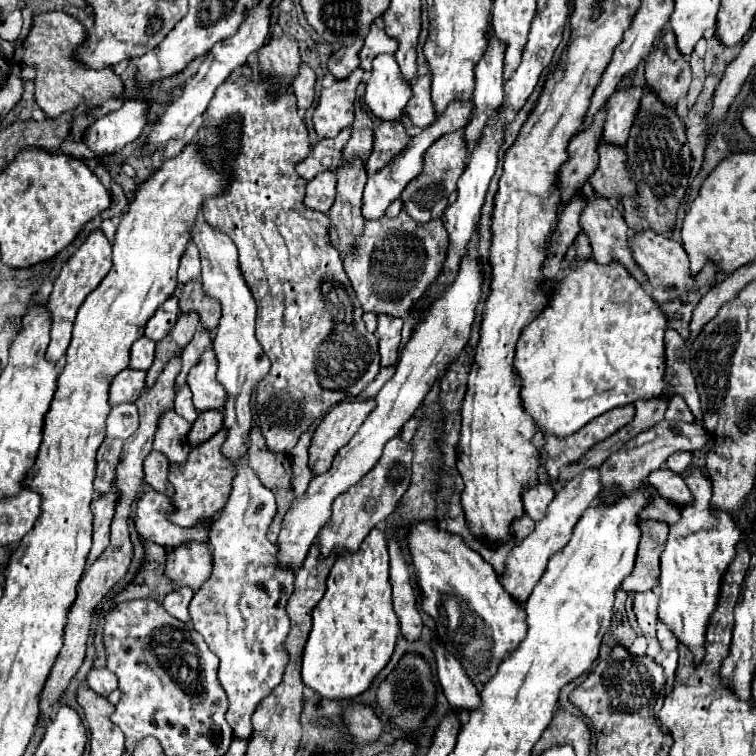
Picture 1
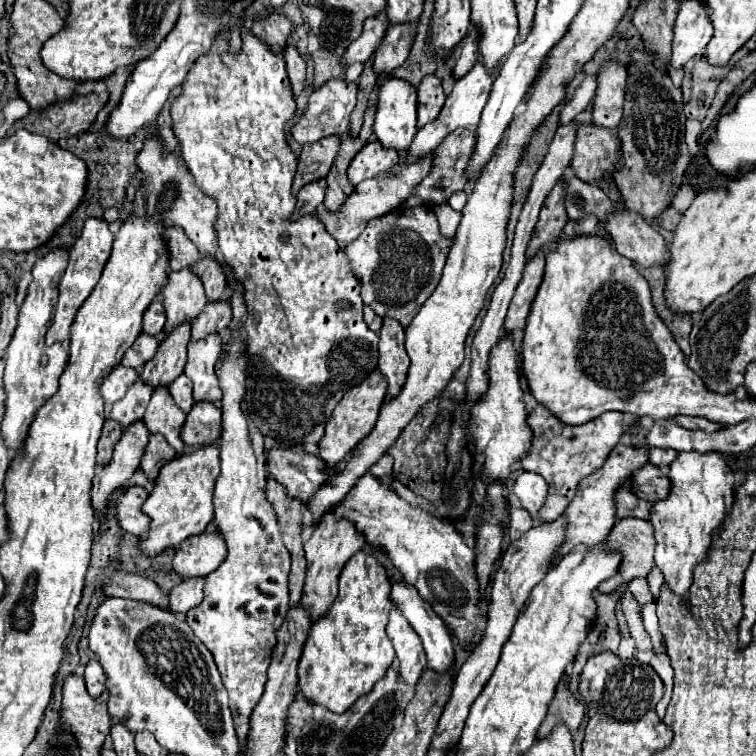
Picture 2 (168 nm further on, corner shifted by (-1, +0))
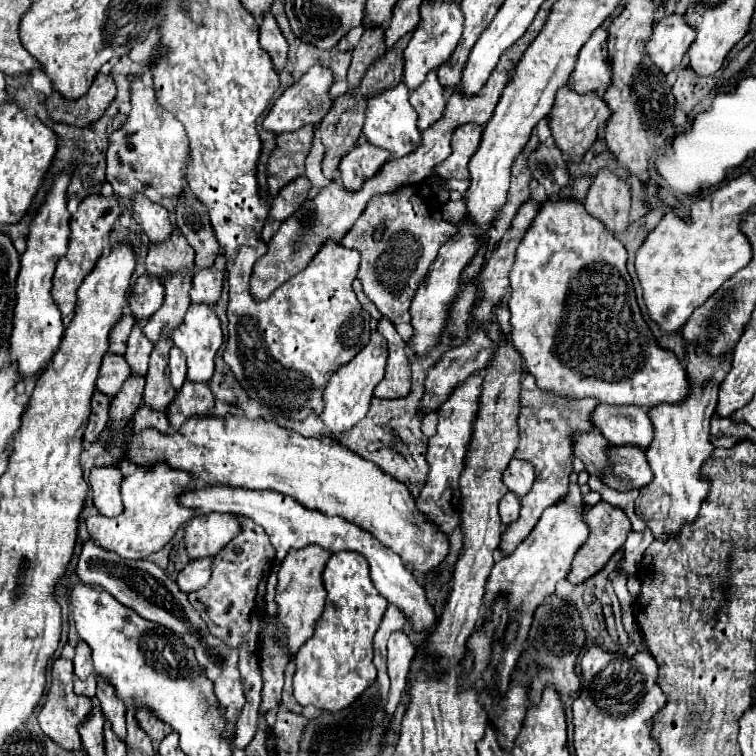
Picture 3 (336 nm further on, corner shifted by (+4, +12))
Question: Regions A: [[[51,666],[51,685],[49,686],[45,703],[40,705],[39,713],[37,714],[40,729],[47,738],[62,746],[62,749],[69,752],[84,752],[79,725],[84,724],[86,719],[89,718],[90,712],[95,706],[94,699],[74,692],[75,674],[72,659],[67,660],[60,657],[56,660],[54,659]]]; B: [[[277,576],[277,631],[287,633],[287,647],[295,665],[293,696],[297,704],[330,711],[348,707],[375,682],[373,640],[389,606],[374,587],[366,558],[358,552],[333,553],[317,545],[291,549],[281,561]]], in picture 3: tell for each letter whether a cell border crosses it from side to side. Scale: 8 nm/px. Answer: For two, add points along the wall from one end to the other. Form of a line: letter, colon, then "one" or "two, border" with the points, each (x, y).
A: one
B: two, border (333, 553), (322, 573), (326, 592), (323, 610), (315, 621), (311, 634), (292, 657)

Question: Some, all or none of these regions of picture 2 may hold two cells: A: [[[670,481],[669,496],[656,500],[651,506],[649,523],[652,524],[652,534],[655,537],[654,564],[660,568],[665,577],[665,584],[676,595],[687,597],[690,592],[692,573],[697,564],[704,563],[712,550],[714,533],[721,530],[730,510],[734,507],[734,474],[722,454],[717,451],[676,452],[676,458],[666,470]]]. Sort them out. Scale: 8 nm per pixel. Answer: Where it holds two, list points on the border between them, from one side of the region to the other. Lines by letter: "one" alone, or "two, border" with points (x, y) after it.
A: one

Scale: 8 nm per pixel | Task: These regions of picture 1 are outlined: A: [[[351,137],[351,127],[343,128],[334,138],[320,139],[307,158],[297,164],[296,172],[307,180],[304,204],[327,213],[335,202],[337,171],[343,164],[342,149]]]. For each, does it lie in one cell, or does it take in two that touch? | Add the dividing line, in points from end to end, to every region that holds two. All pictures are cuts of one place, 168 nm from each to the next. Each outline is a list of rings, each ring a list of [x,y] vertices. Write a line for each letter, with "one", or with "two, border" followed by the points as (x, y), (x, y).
A: two, border (336, 171), (320, 171), (307, 181)

